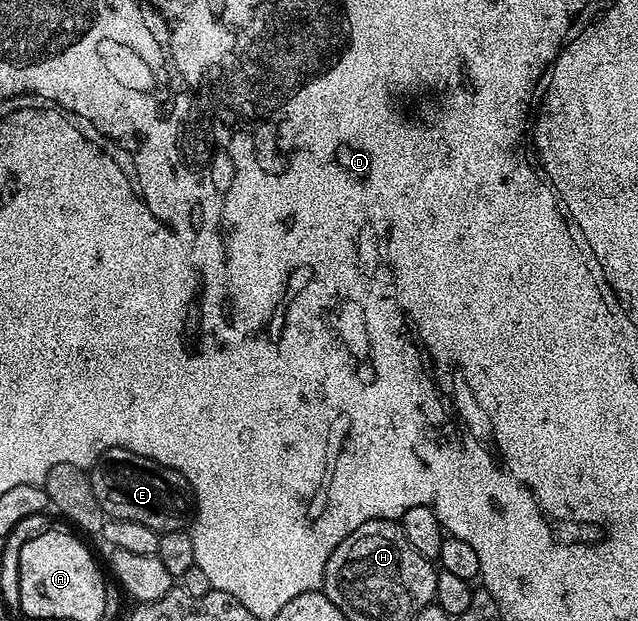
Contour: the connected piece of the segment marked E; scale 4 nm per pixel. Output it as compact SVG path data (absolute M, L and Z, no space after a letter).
M121 447L110 449L92 464L90 478L94 497L98 497L98 505L109 519L138 521L138 525L146 525L150 529L159 531L161 535L165 535L185 530L194 518L196 496L192 494L192 487L186 481L184 474L170 469L158 461L142 457L138 453L130 453Z

